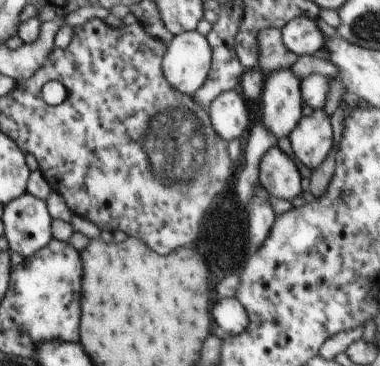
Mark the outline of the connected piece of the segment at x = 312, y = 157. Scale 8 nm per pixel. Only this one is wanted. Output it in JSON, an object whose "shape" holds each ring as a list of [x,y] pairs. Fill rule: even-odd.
{"shape":[[[322,109],[302,116],[288,138],[297,159],[311,170],[315,169],[333,148],[330,117]]]}

